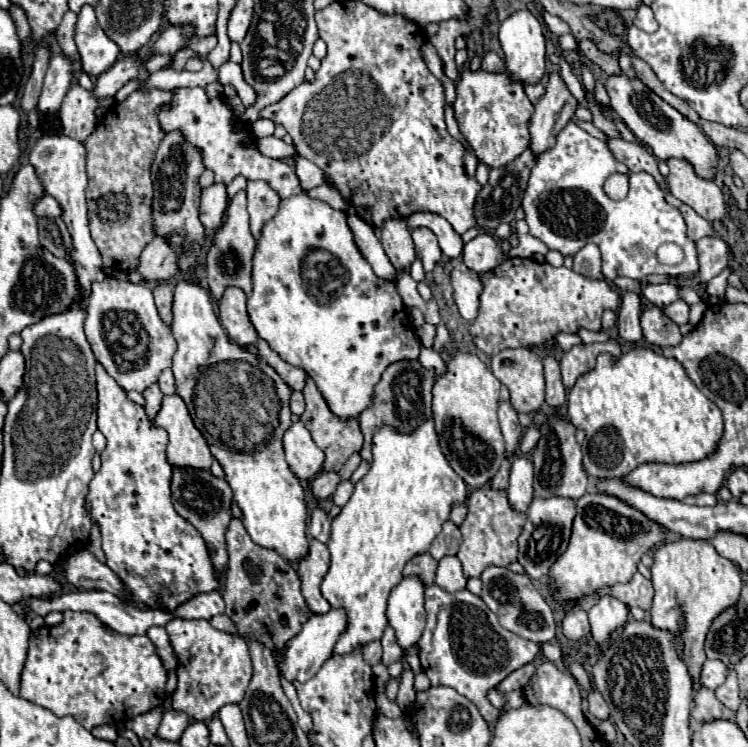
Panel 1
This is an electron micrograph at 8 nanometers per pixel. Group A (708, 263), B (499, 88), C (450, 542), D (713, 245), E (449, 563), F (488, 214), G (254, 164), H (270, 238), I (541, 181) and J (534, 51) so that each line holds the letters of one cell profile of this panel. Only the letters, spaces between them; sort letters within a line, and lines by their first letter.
A D
B
C
E
F
G
H
I
J

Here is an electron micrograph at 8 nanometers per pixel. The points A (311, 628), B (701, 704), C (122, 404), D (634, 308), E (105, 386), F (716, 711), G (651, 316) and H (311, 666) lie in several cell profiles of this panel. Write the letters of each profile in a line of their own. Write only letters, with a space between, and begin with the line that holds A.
A H
B F
C E
D
G

